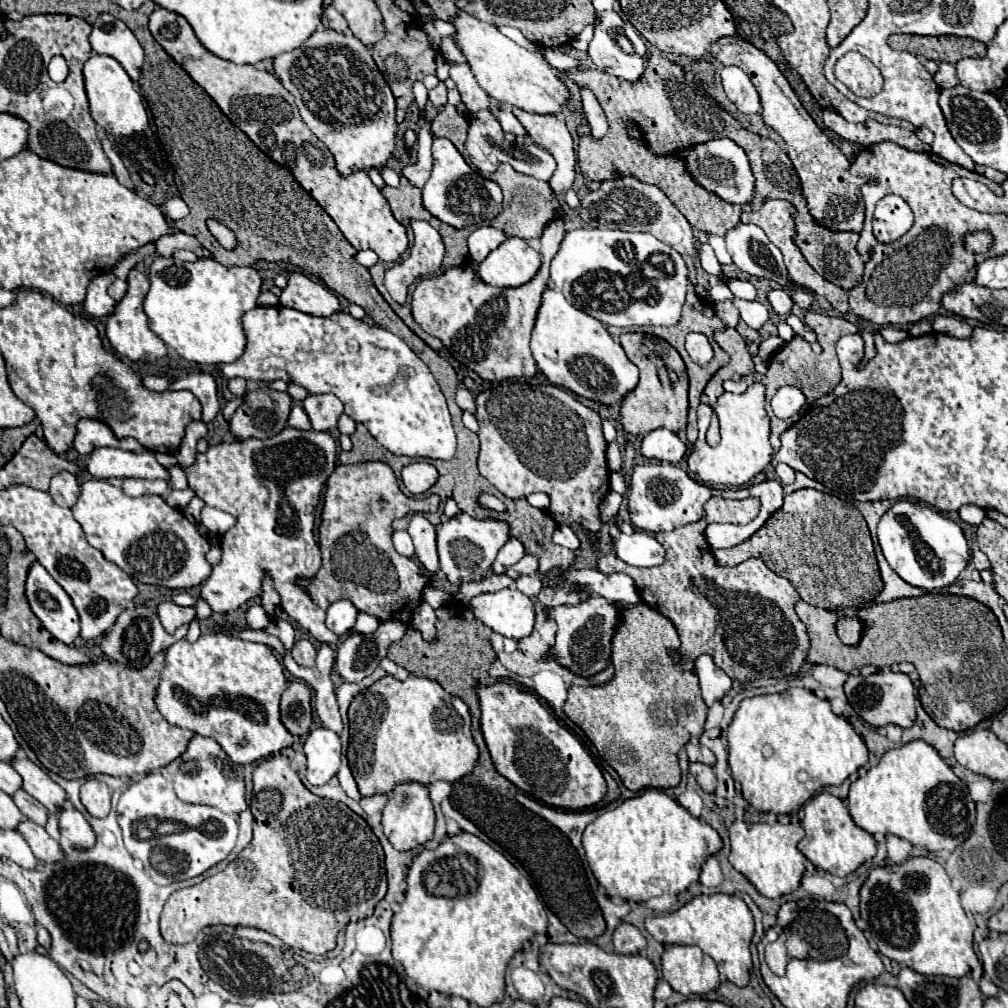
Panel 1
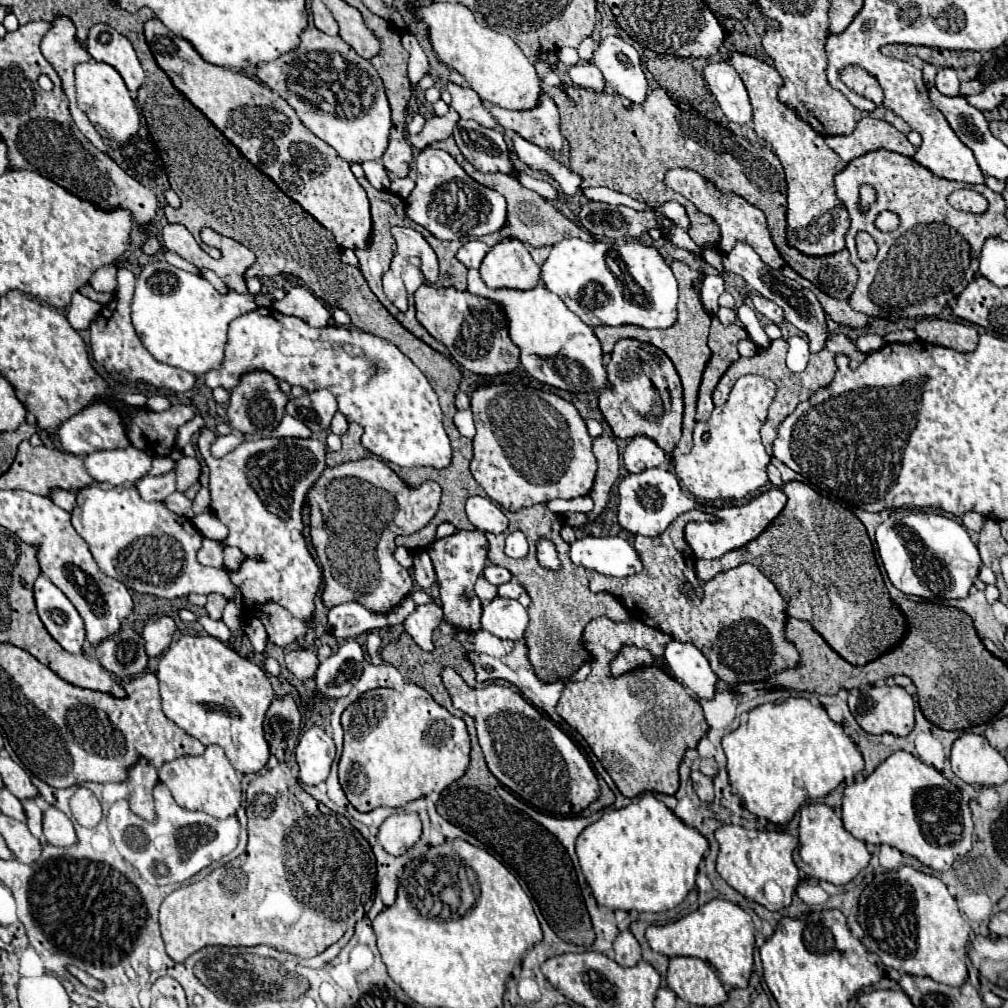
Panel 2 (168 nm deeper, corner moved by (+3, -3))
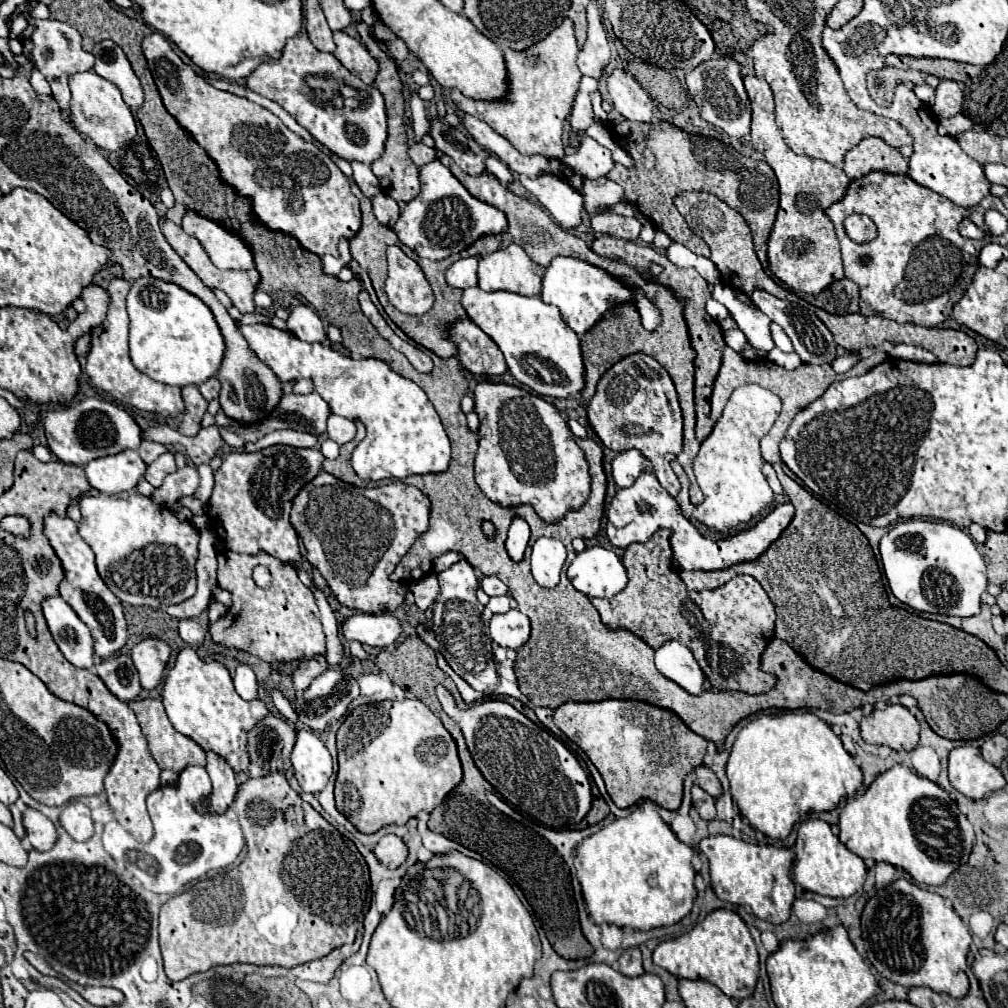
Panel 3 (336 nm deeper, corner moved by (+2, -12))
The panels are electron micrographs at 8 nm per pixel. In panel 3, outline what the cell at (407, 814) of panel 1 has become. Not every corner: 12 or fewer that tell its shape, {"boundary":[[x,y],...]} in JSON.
{"boundary":[[385,835],[373,853],[389,869],[405,863],[409,849],[399,835]]}

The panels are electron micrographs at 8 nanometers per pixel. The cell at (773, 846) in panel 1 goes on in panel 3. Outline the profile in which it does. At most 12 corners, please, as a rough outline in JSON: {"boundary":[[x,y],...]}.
{"boundary":[[705,837],[721,901],[769,923],[789,919],[795,851]]}

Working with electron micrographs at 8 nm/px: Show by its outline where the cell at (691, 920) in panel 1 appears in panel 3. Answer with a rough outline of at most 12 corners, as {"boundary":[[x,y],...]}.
{"boundary":[[735,911],[661,941],[653,963],[751,997],[759,957]]}

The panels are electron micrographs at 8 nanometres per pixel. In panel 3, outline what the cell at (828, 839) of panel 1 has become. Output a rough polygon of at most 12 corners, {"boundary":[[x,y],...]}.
{"boundary":[[823,819],[799,825],[793,881],[851,897],[867,877]]}

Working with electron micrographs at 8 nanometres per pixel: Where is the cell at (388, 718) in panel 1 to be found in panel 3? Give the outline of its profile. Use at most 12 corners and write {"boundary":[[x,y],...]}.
{"boundary":[[419,699],[353,709],[337,809],[361,831],[433,811],[463,779]]}

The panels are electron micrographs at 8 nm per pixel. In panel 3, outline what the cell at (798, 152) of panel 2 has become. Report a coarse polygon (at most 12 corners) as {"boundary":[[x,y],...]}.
{"boundary":[[743,75],[751,145],[781,203],[771,271],[815,295],[843,277],[825,209],[845,195],[837,165],[793,153],[769,83]]}

